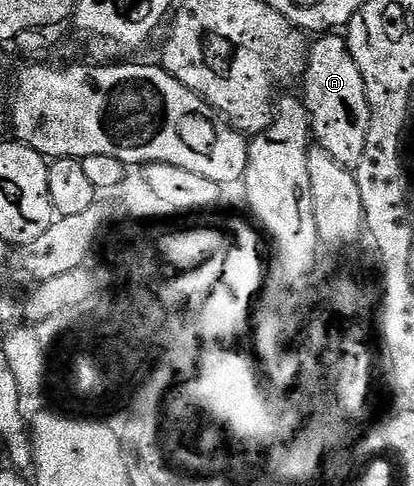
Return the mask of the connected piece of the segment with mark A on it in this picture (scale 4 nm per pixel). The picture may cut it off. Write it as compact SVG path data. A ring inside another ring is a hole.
M332 31L314 42L307 62L307 97L305 104L311 114L311 132L318 148L329 151L333 159L348 167L358 166L365 151L371 126L371 104L367 98L365 79L355 56L347 48L346 36Z

